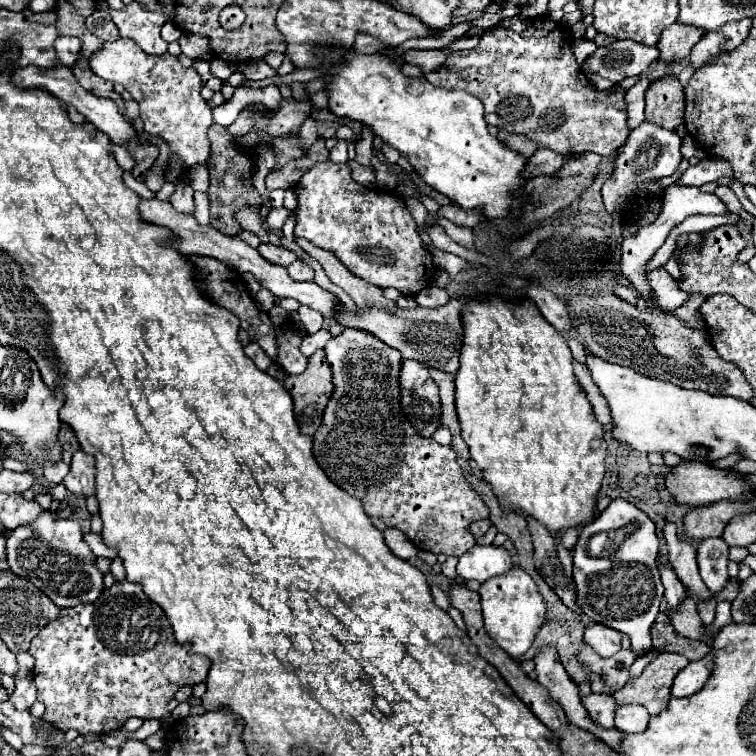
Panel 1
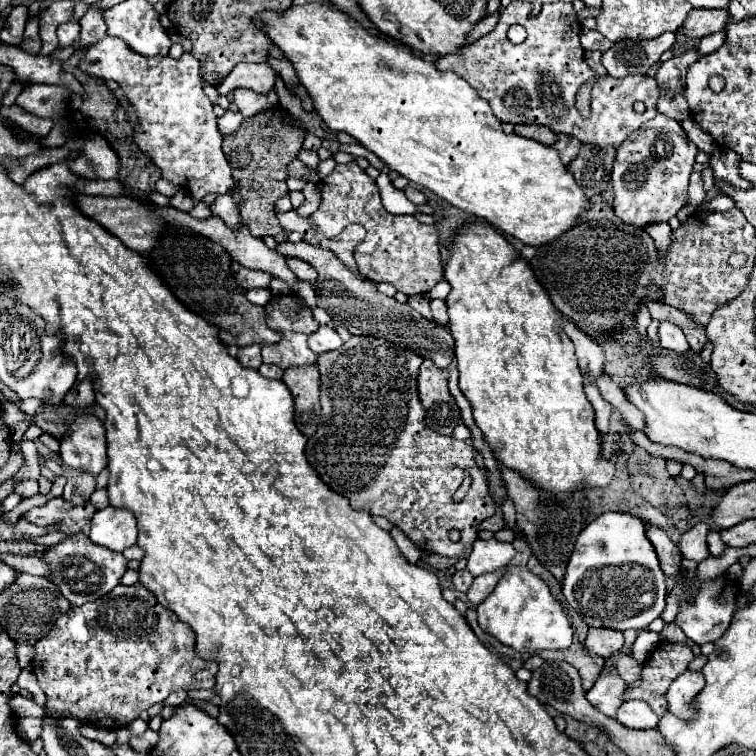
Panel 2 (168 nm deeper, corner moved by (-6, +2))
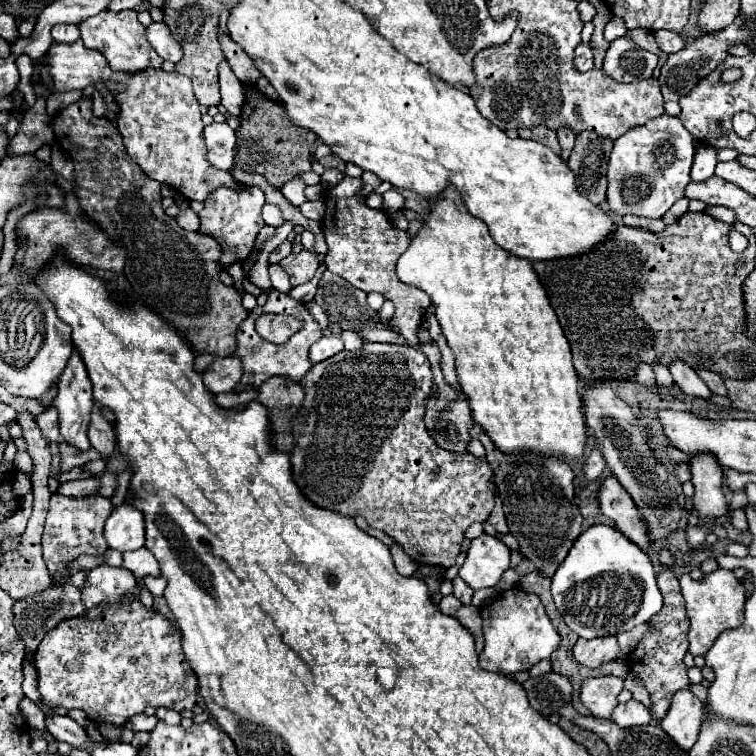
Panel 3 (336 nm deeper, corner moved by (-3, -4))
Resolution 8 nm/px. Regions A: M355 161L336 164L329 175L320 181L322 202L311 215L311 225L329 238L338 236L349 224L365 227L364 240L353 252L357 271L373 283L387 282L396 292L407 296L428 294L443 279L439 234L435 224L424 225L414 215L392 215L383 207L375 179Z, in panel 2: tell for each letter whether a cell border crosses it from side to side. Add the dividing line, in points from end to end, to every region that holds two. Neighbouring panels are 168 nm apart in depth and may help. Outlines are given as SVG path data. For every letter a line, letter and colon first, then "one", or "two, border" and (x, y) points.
A: one

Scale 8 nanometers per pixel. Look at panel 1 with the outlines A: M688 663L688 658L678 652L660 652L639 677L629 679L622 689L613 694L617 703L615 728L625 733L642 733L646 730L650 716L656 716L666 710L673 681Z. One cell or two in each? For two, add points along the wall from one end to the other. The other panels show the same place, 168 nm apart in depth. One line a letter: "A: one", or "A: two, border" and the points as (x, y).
A: two, border (617, 706), (620, 704), (637, 703), (650, 715)

